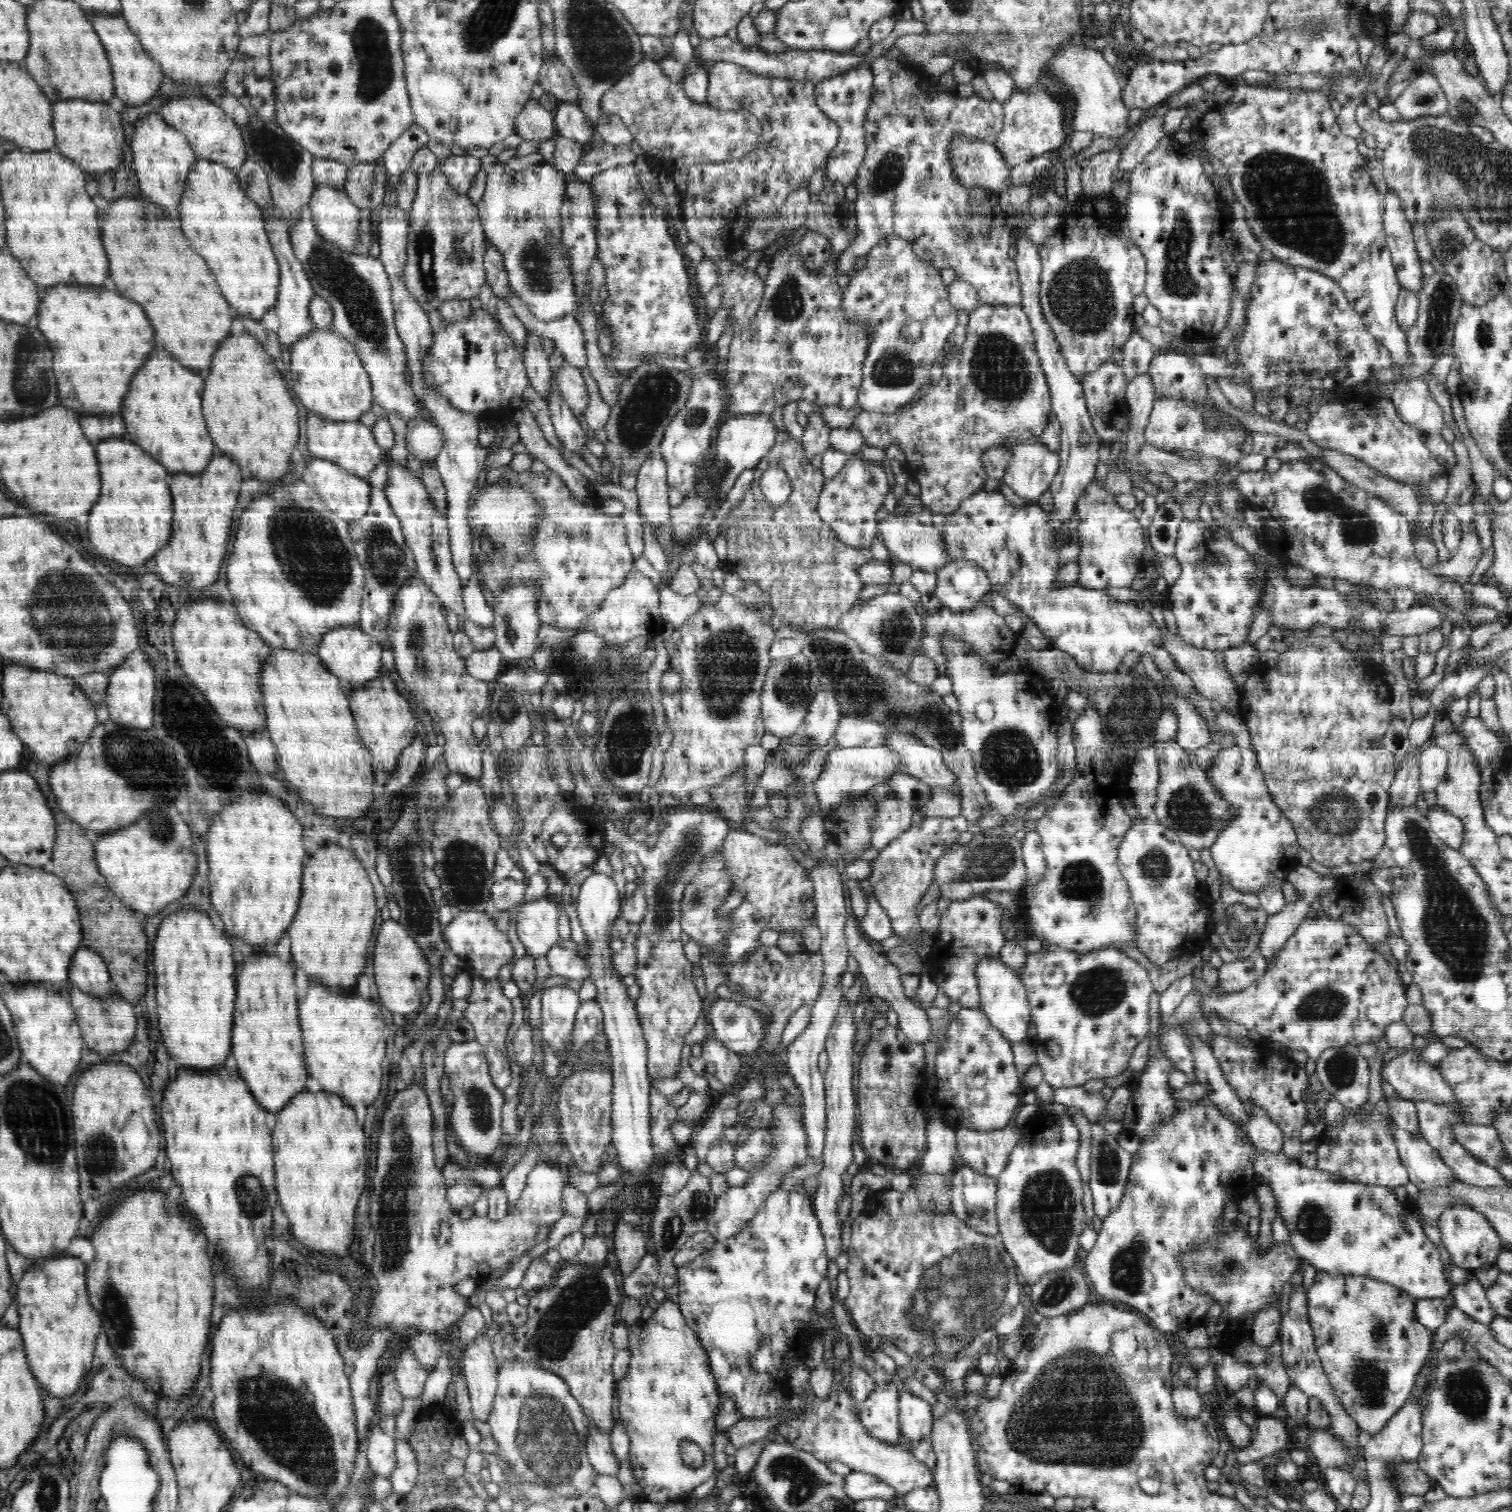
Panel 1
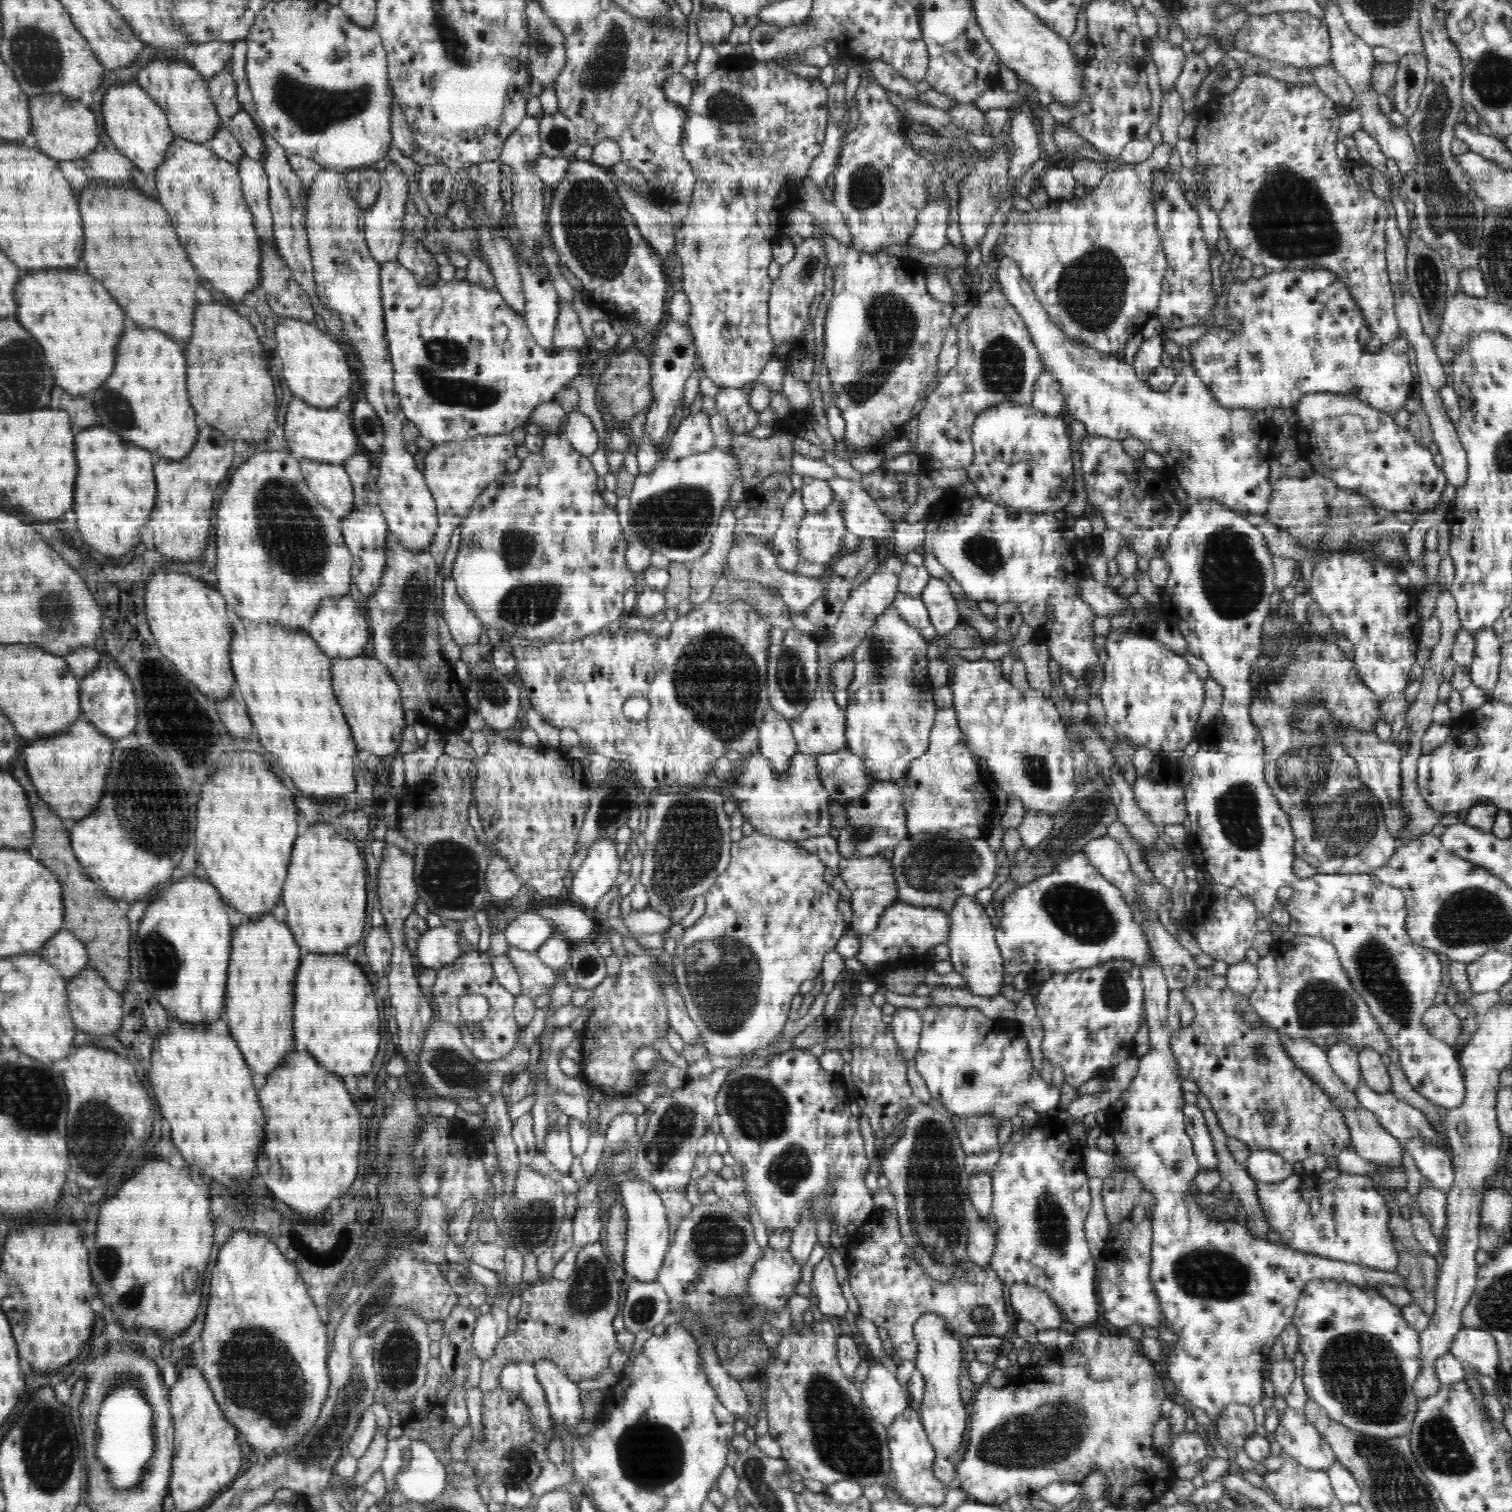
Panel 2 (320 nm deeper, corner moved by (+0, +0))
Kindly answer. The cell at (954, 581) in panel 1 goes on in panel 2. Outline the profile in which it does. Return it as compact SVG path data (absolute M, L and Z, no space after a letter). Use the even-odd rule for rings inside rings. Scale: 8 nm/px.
M931 577L921 598L930 614L931 623L939 634L949 633L963 621L958 612L958 600L946 581Z

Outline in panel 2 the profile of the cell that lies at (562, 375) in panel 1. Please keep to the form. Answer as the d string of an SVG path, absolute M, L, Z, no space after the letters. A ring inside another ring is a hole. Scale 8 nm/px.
M575 407L566 416L563 433L574 450L591 459L592 454L598 448L598 433L596 433L590 417L578 411L578 407Z

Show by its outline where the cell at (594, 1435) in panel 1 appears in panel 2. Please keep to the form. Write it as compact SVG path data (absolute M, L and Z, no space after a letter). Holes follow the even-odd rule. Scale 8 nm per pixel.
M534 1361L535 1371L539 1383L543 1386L549 1411L555 1424L561 1424L570 1431L576 1428L584 1420L582 1415L582 1403L580 1402L580 1392L577 1383L572 1382L564 1371L550 1361Z

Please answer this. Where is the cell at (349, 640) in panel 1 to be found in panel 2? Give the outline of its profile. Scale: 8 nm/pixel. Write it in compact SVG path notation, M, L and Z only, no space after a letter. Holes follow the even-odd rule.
M349 595L344 598L336 598L336 600L324 600L311 621L302 629L317 642L324 654L333 659L344 660L362 655L364 646L370 640L371 632L364 612L358 607L357 601Z

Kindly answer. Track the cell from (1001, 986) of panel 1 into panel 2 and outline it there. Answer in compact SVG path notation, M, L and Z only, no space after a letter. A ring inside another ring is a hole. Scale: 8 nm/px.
M960 897L949 912L950 930L948 947L950 947L950 961L954 967L953 972L960 974L967 983L967 988L976 996L994 997L1002 994L1006 973L1004 973L1004 959L995 940L995 928L986 913L986 909L975 898Z

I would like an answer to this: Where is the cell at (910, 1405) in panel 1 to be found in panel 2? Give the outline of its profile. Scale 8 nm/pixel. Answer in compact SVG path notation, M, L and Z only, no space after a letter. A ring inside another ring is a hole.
M909 1406L898 1415L895 1422L887 1428L888 1448L890 1449L890 1467L894 1477L894 1492L904 1502L916 1507L940 1507L945 1502L947 1490L944 1484L934 1475L935 1451L929 1444L919 1411L914 1406Z

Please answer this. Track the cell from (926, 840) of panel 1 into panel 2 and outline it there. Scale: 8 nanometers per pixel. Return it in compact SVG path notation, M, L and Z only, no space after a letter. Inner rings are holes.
M882 853L864 858L840 858L839 875L852 892L851 931L860 935L874 931L884 910L898 901L898 887L892 876L891 860L885 859Z

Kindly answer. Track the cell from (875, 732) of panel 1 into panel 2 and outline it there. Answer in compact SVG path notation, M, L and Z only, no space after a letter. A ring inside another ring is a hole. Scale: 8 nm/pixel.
M818 683L812 700L805 706L800 716L790 721L791 731L796 739L799 753L826 755L838 750L848 749L845 737L845 710L840 709L834 699L834 692Z

